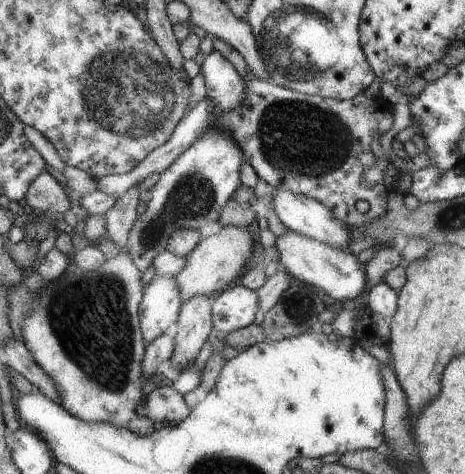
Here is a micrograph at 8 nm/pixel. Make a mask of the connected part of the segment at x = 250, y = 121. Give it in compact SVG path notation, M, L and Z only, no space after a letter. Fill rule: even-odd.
M257 78L244 82L241 103L233 110L217 112L210 106L206 95L193 107L189 107L185 115L176 125L170 138L156 150L150 151L144 159L128 173L107 175L96 180L96 190L104 191L106 195L119 198L124 191L140 184L151 174L162 174L199 136L213 130L225 132L234 144L237 144L244 161L253 168L254 174L263 179L270 187L303 194L318 201L326 207L334 218L346 226L364 226L366 223L379 219L389 207L389 190L384 185L385 167L394 161L391 153L385 153L378 143L380 134L388 132L391 127L392 105L380 96L368 99L361 92L348 100L334 100L319 96L300 94ZM356 201L366 201L368 211L358 213Z

